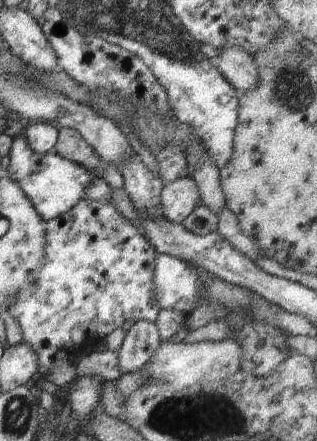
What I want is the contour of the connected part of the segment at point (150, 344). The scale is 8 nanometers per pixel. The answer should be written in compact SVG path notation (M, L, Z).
M142 320L134 323L126 332L122 348L118 351L120 373L141 370L158 352L161 342L155 323Z

